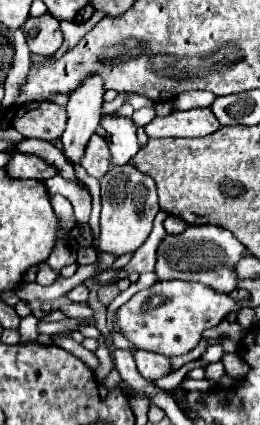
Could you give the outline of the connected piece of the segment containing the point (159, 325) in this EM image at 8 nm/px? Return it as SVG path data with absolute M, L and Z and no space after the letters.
M169 280L137 292L117 310L117 322L123 330L123 336L129 338L137 348L159 352L171 358L191 352L199 344L203 330L217 326L229 312L237 310L241 310L241 304L229 294L219 294L199 282Z

